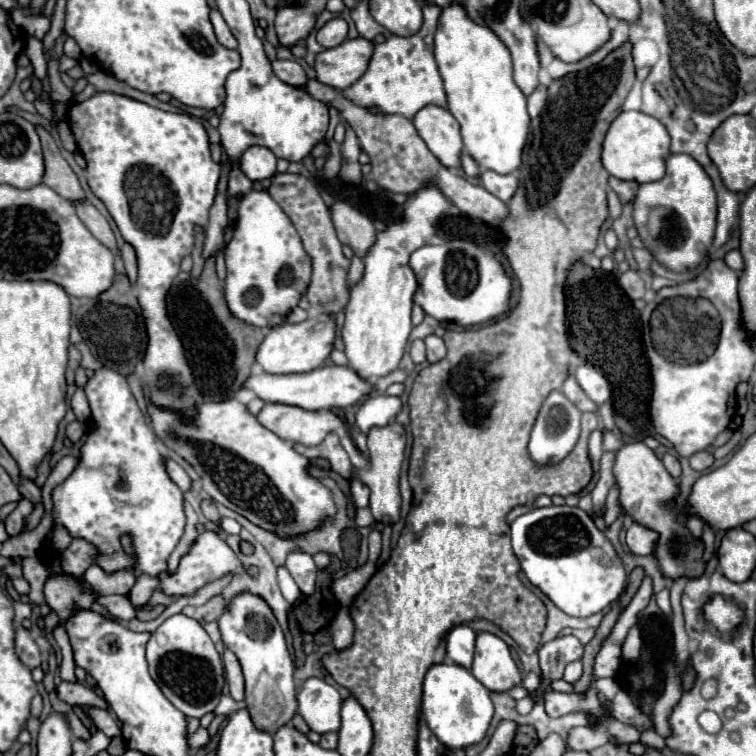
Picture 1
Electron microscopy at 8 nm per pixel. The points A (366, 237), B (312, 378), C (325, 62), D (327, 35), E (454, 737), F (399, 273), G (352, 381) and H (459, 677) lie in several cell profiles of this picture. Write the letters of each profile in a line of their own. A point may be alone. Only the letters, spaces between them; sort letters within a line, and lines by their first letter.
A
B G
C
D
E H
F

